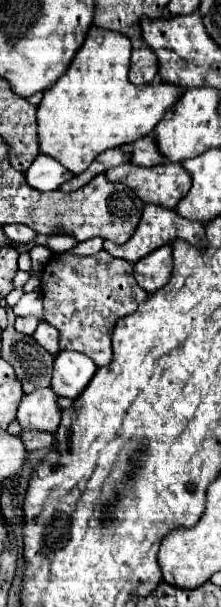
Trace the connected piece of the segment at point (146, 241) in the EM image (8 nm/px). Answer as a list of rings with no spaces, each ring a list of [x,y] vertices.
[[[148,204],[144,208],[144,214],[142,214],[142,220],[136,228],[136,232],[132,234],[132,238],[126,242],[126,244],[114,244],[110,240],[104,240],[104,250],[108,250],[112,256],[118,256],[118,258],[124,258],[128,262],[138,262],[140,258],[144,258],[146,254],[150,254],[152,250],[168,244],[168,242],[174,242],[178,238],[190,242],[190,244],[198,244],[202,238],[204,238],[204,224],[202,222],[194,222],[194,220],[188,220],[188,218],[182,218],[176,210],[170,210],[166,206],[160,206],[160,204]]]

